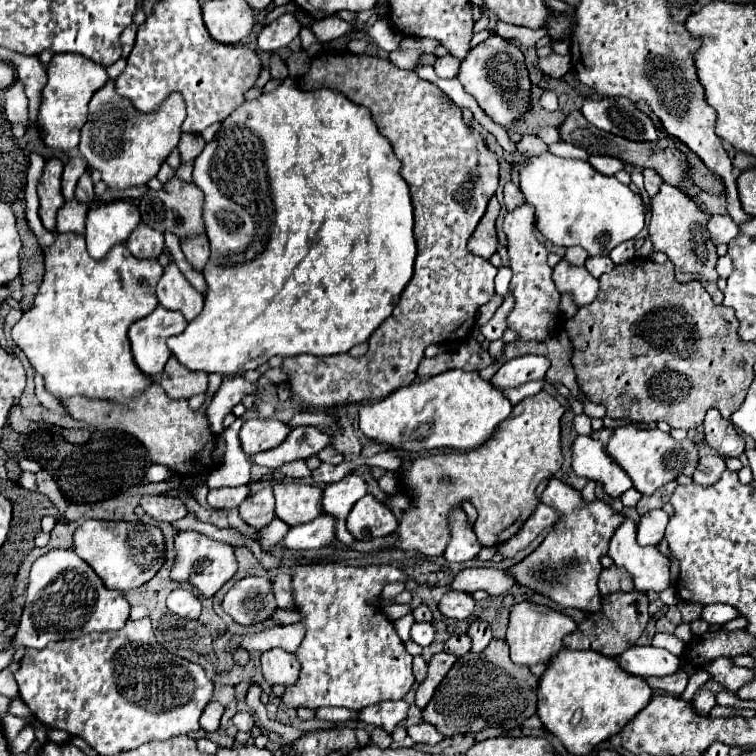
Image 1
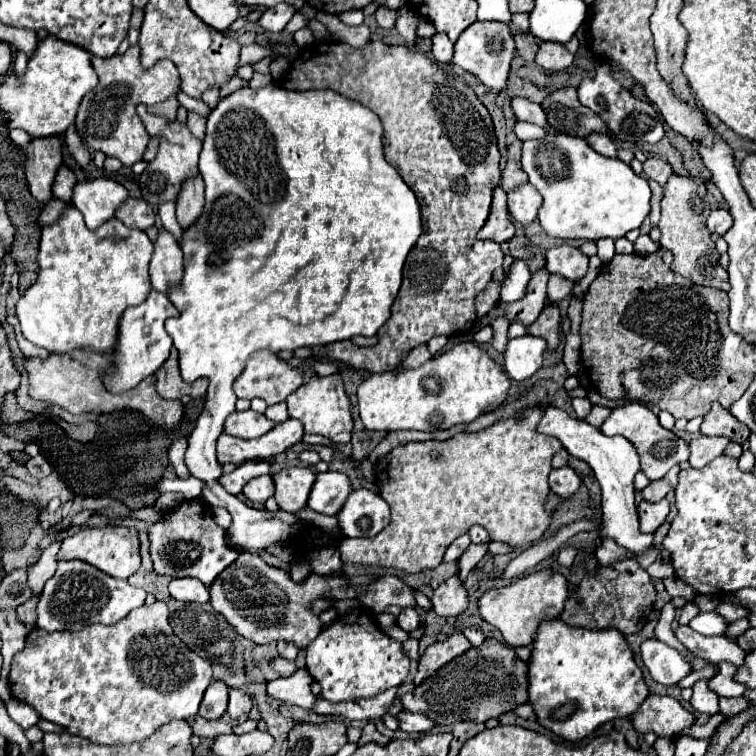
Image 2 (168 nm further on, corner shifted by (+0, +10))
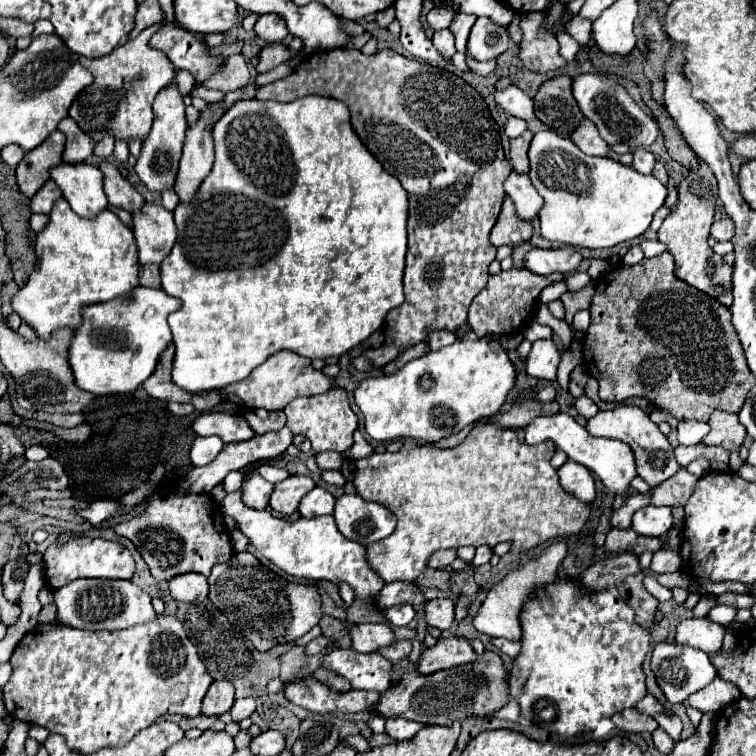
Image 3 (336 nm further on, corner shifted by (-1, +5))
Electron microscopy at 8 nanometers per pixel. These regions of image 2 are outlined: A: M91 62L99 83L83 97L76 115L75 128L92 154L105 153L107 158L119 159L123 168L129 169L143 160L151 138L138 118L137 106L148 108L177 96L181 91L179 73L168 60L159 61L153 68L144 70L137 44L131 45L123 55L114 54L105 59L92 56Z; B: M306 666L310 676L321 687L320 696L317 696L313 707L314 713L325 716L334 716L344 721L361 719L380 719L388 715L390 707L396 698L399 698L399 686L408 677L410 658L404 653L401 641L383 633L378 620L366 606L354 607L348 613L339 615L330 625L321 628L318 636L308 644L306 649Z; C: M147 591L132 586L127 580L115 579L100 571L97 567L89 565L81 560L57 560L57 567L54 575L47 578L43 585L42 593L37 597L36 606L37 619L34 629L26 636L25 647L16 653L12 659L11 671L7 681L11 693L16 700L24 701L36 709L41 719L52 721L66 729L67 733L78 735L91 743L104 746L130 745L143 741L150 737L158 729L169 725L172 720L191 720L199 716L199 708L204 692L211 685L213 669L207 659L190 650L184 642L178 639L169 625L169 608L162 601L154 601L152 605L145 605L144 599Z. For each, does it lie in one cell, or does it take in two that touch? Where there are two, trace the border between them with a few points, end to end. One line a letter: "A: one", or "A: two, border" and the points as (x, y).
A: one
B: two, border (398, 687), (390, 687), (374, 696), (338, 702), (333, 702), (320, 696)
C: two, border (143, 604), (112, 624), (94, 622), (76, 630), (51, 632), (34, 627)

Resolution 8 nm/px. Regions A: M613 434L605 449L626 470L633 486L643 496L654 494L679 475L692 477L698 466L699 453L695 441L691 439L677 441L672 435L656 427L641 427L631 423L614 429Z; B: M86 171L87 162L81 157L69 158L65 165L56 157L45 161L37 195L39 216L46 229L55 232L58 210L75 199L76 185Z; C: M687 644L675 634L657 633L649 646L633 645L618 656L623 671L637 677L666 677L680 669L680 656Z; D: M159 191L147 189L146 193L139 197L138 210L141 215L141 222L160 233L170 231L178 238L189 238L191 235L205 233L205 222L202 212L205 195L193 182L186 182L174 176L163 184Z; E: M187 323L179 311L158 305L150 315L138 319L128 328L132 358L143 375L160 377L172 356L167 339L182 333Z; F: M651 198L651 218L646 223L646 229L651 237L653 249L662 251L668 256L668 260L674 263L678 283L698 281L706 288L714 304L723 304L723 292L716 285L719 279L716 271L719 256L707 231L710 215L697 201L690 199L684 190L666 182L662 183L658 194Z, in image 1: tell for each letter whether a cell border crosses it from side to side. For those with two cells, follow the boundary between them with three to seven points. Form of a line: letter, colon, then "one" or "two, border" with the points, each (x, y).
A: one
B: two, border (64, 165), (60, 179), (60, 190), (65, 201)
C: two, border (651, 645), (665, 648), (679, 657)
D: one
E: one
F: one

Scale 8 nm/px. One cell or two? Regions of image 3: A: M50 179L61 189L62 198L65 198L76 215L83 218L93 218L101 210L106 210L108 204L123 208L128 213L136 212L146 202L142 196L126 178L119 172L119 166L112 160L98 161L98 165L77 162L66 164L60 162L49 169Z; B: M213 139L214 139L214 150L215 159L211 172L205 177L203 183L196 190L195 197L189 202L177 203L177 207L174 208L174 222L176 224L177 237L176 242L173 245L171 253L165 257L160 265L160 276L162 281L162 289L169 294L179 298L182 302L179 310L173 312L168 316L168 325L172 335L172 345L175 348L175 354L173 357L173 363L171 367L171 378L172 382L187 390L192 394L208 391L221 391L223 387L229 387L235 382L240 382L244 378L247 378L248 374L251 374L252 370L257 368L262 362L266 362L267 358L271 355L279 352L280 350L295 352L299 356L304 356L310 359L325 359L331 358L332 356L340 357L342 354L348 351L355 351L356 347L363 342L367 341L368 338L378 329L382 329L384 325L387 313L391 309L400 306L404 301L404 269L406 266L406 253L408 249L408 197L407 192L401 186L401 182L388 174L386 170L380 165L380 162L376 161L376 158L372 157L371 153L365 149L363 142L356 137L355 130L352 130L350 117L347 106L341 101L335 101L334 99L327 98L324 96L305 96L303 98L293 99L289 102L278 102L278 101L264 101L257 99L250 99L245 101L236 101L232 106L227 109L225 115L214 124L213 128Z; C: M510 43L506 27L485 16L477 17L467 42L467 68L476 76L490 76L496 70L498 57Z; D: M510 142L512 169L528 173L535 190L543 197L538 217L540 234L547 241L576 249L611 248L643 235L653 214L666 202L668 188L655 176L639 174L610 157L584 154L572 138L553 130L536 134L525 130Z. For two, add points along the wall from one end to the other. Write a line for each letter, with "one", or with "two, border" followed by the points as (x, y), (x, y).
A: two, border (98, 165), (97, 167), (102, 173), (102, 190), (108, 203)
B: one
C: two, border (467, 55), (470, 54), (479, 60), (496, 59)
D: two, border (534, 134), (527, 150), (528, 172)

